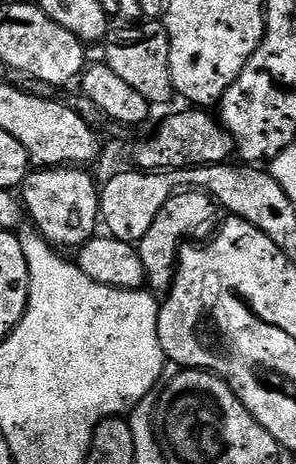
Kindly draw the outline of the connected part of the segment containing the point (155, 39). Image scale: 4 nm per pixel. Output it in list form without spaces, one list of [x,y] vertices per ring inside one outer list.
[[[141,22],[145,23],[129,23],[126,27],[114,26],[105,32],[103,62],[115,69],[116,75],[127,81],[127,85],[132,85],[148,103],[157,105],[167,102],[175,95],[169,72],[169,37],[160,22]]]

